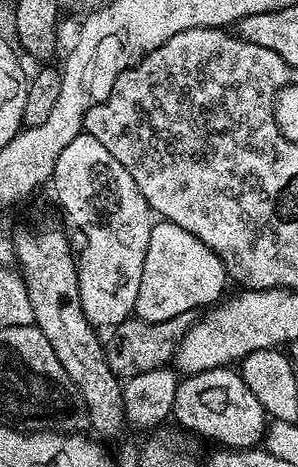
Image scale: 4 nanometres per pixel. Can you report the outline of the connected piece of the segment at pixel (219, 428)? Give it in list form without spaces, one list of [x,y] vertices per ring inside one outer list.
[[[231,366],[184,375],[177,388],[173,420],[199,436],[216,440],[216,445],[227,450],[256,447],[269,427],[269,417],[261,402],[257,402],[253,390],[245,386]]]

